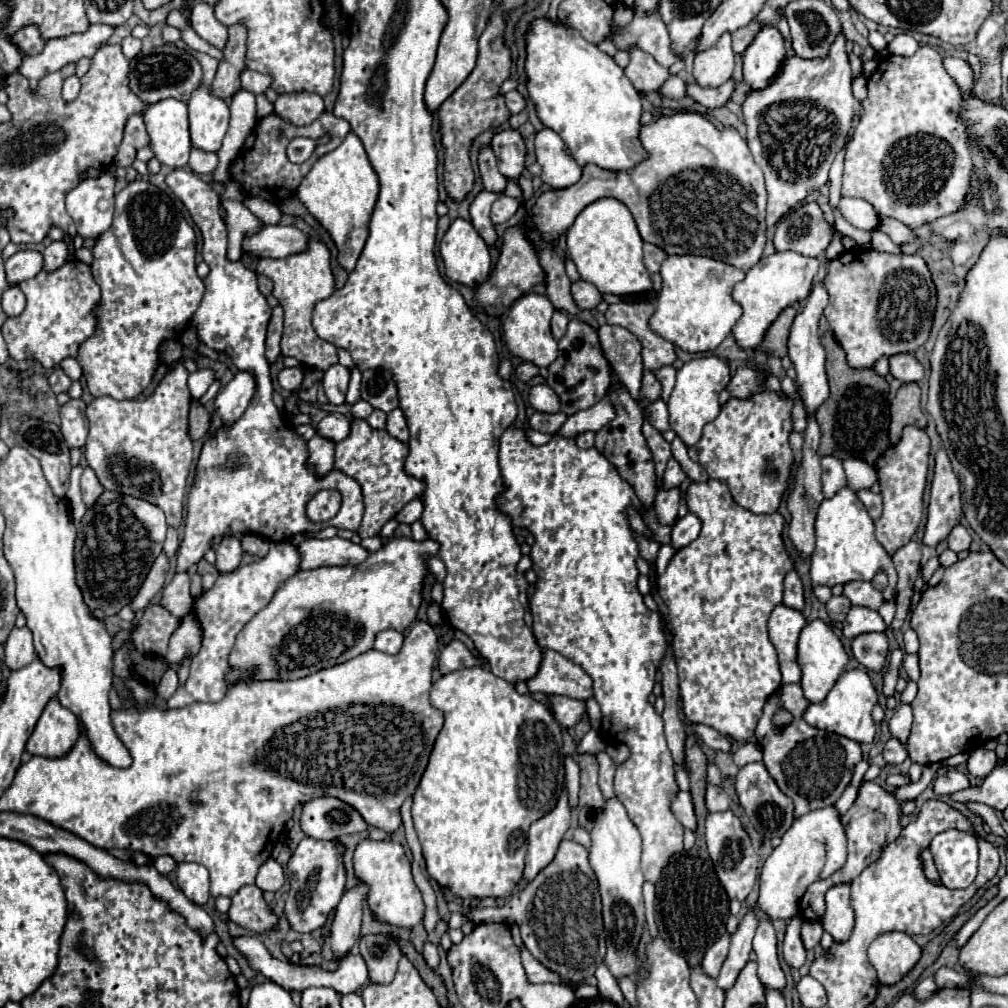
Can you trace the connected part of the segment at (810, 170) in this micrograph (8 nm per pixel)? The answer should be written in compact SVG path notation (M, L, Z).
M840 34L838 40L832 44L828 58L824 60L802 60L798 56L790 56L784 60L780 74L772 80L766 90L754 92L746 96L742 104L744 124L748 128L748 148L754 154L756 164L762 168L766 178L766 192L768 192L768 208L766 208L766 224L774 226L792 206L802 202L810 192L818 190L828 182L828 170L834 160L834 154L844 146L846 132L850 128L852 118L858 114L862 116L860 102L852 96L852 72L850 60L844 50L846 38Z

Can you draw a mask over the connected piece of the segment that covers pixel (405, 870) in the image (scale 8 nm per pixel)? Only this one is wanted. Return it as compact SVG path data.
M362 840L352 856L356 880L368 886L366 902L372 910L372 916L378 922L390 926L416 926L424 914L424 902L418 886L414 884L408 858L404 858L404 848L392 840Z

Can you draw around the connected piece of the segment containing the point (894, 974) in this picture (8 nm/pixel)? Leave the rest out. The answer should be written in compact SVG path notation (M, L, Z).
M884 932L868 948L880 984L896 984L920 960L922 948L906 932Z

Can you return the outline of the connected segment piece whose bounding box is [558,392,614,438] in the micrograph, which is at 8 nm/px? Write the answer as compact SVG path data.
M606 392L606 396L596 406L568 416L568 420L564 422L564 426L560 428L558 434L566 436L566 438L576 438L578 434L588 432L588 430L598 432L610 420L614 420L614 404L610 404L610 392Z

